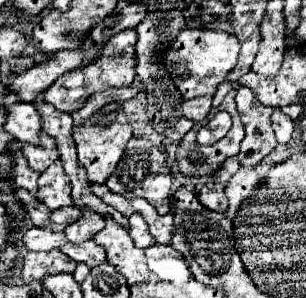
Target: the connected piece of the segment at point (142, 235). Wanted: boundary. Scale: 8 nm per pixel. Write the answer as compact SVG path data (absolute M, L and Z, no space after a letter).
M139 213L129 217L129 235L131 235L135 247L149 247L149 245L153 245L153 237L149 233L149 227L147 227L147 223L143 221L143 217Z

